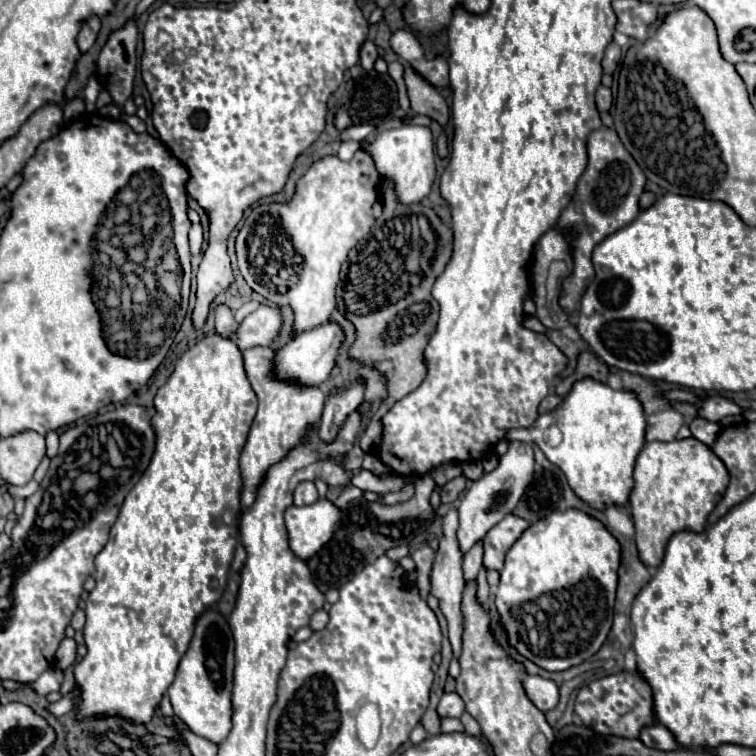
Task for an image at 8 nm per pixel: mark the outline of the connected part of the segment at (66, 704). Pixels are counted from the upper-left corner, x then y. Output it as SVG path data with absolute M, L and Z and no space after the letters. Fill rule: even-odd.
M73 689L73 693L67 695L67 697L63 697L61 701L51 703L51 705L47 707L47 711L49 711L51 715L55 715L55 717L61 717L61 715L69 713L69 711L73 709L73 697L75 697L75 695L77 695L77 689Z

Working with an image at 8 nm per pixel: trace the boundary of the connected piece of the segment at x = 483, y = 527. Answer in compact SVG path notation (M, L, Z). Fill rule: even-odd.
M511 441L509 451L499 459L499 465L495 471L485 473L479 481L473 481L469 491L459 501L459 529L457 529L457 541L461 553L467 553L475 543L479 543L487 531L497 525L505 515L509 515L515 505L519 503L521 495L533 479L535 459L533 449L529 443Z

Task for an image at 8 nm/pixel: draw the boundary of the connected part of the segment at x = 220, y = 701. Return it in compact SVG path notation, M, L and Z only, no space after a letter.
M209 607L195 625L193 641L183 655L177 677L167 689L175 715L199 737L219 745L231 731L231 687L233 687L233 635L227 619L217 607Z

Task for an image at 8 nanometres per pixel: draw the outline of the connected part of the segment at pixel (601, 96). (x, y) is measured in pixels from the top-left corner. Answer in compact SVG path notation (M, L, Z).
M599 85L595 99L597 99L597 109L599 109L599 111L609 111L609 107L611 107L611 103L613 103L613 93L611 93L609 87Z

